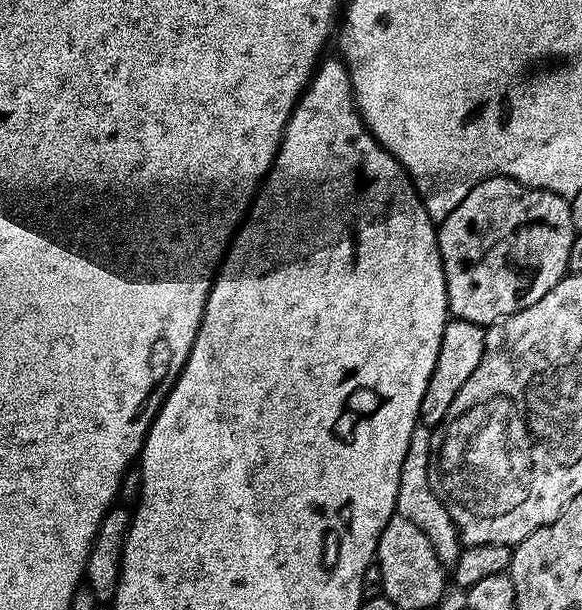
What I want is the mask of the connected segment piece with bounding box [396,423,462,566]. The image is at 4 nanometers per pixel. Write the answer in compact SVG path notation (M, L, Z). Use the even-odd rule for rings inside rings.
M417 423L414 434L410 434L410 446L402 462L402 474L398 478L396 512L402 518L414 522L414 526L418 526L418 530L422 530L426 538L430 538L430 546L434 546L434 554L438 554L441 564L451 566L460 556L462 541L460 531L454 526L454 518L450 518L446 506L430 487L428 463L430 462L431 441L432 429L426 427L425 424Z

